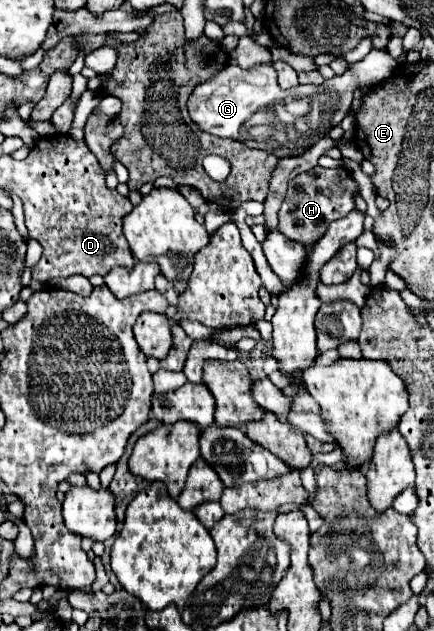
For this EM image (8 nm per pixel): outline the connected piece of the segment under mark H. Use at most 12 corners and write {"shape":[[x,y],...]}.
{"shape":[[347,168],[289,182],[279,230],[305,246],[355,210]]}

